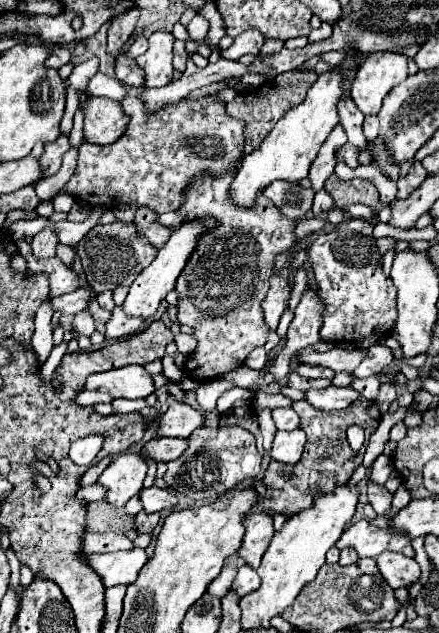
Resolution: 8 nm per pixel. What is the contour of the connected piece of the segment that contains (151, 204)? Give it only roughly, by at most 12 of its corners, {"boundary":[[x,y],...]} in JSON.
{"boundary":[[201,97],[143,109],[83,143],[61,189],[89,205],[175,211],[201,173],[235,169],[243,123]]}

